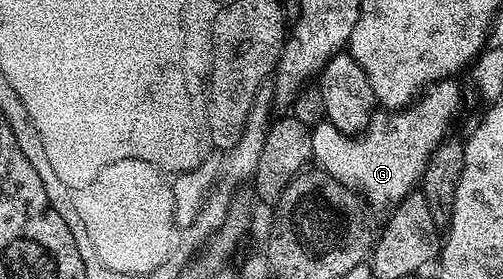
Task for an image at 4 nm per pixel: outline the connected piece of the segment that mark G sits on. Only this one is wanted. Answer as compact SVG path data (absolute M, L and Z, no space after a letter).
M453 78L438 80L437 83L430 84L416 102L400 110L378 111L370 120L369 127L358 136L347 136L328 122L312 125L312 163L320 171L326 172L331 178L335 178L366 201L378 200L381 204L396 206L402 198L420 185L421 176L425 172L431 154L450 135L449 127L461 112L461 88L456 84L457 82Z

